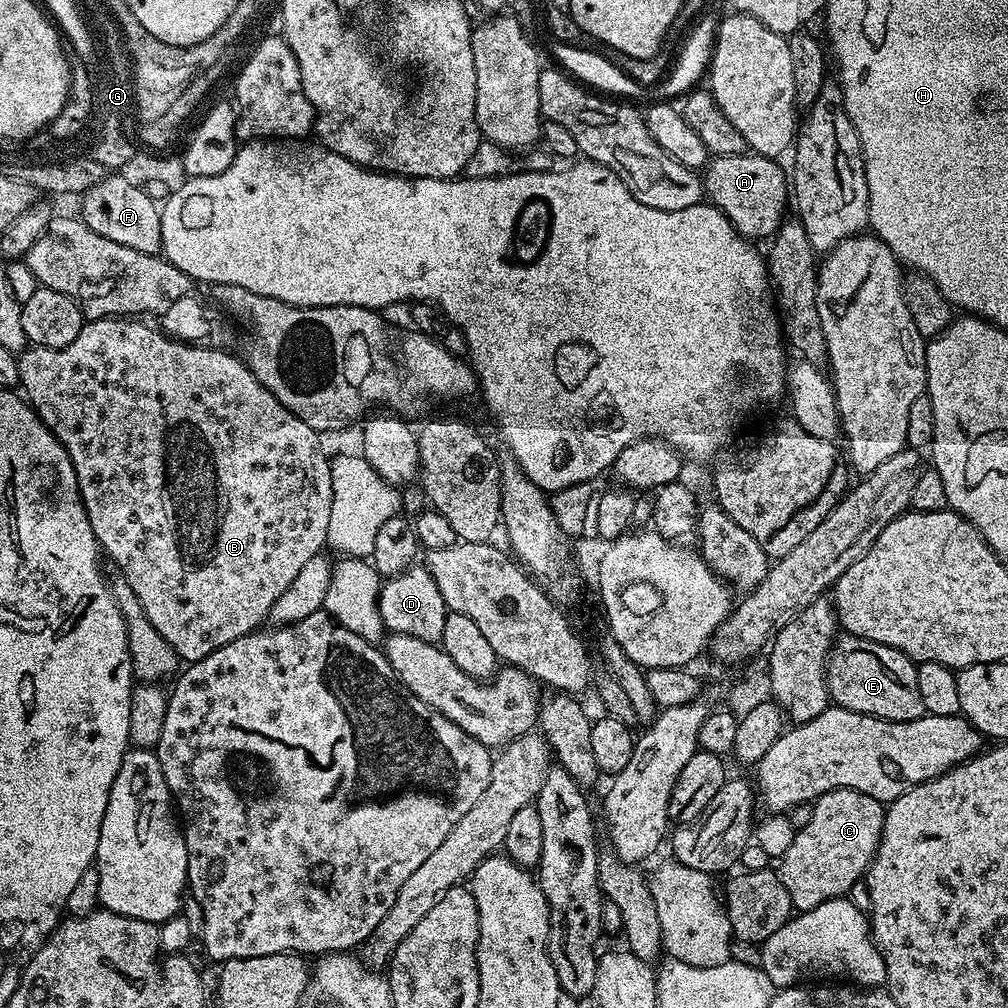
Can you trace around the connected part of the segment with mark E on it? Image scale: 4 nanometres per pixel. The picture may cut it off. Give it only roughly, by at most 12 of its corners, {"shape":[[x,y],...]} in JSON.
{"shape":[[837,635],[835,707],[879,720],[925,715],[916,664],[890,646]]}

